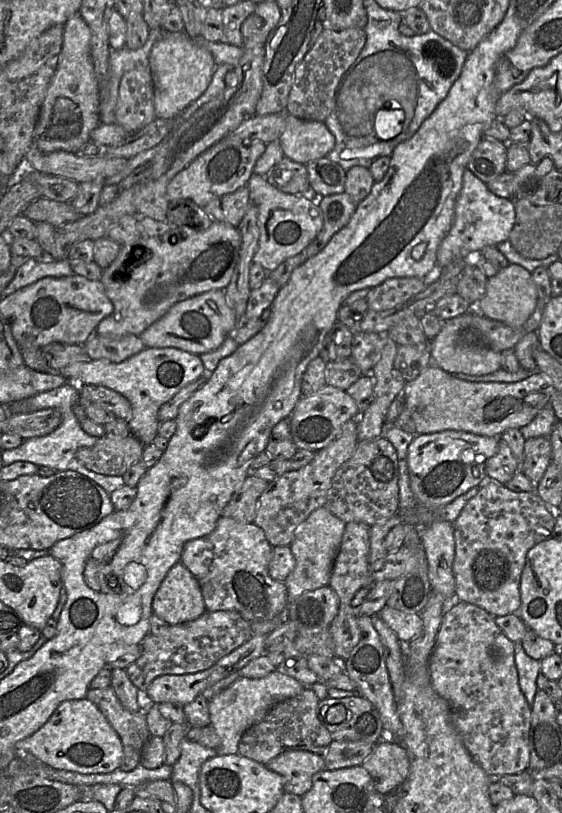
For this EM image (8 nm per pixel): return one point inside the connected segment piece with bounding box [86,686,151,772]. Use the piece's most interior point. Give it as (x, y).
(131, 727)

